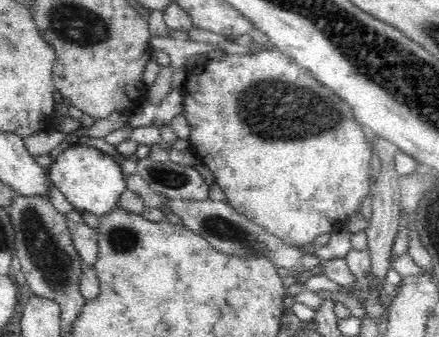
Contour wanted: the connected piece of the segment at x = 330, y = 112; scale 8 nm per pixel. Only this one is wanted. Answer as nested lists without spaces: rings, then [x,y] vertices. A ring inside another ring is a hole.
[[[271,47],[266,50],[259,49],[256,53],[227,55],[220,61],[200,61],[189,70],[182,97],[182,113],[191,127],[190,149],[198,161],[207,165],[207,168],[213,172],[215,183],[222,188],[228,203],[249,220],[263,226],[267,231],[271,231],[287,244],[307,246],[319,234],[329,234],[345,227],[349,216],[360,212],[361,202],[365,196],[369,195],[369,188],[371,188],[369,184],[372,180],[369,166],[371,166],[373,152],[372,146],[365,137],[368,130],[355,120],[351,107],[341,97],[326,88],[319,80],[315,79],[315,76],[312,76],[311,72],[299,66],[295,60],[291,60],[281,50]]]

